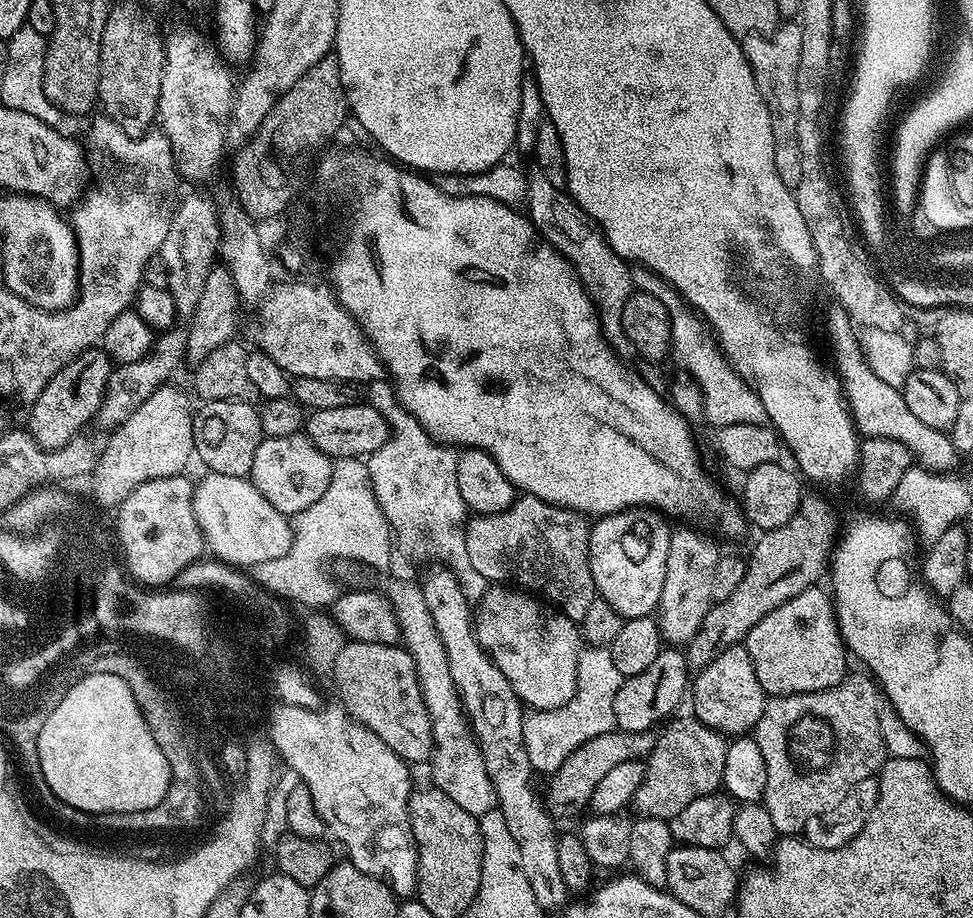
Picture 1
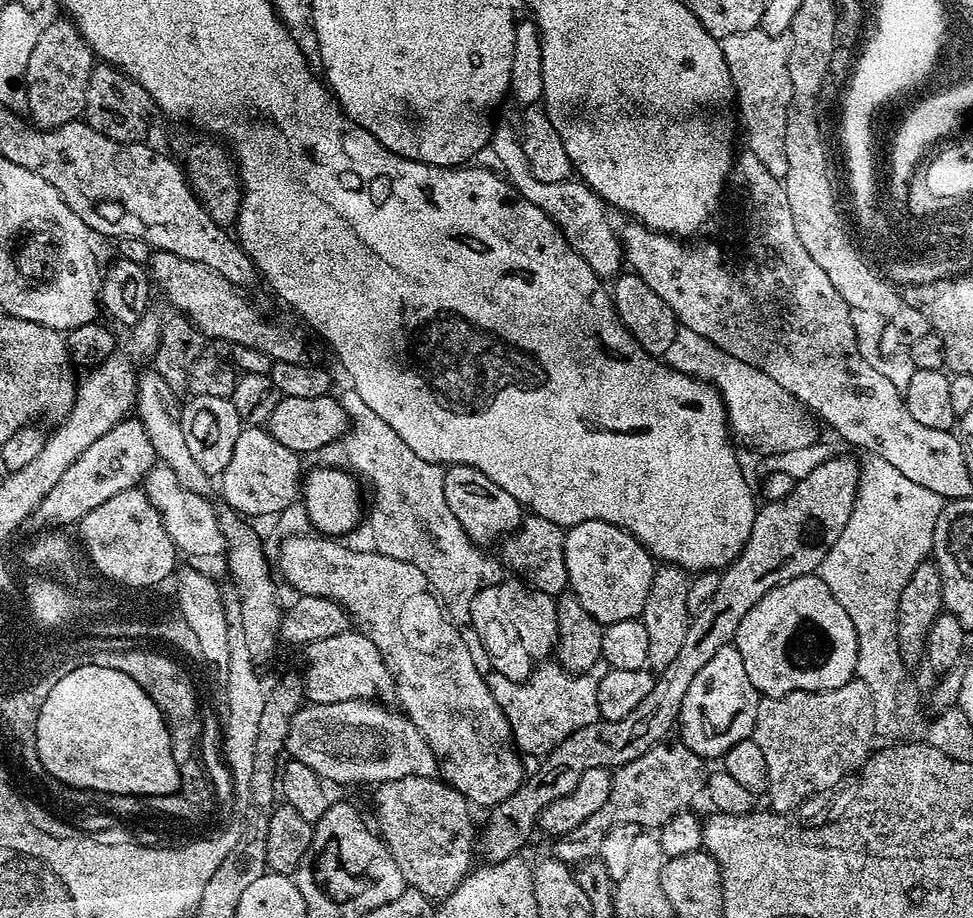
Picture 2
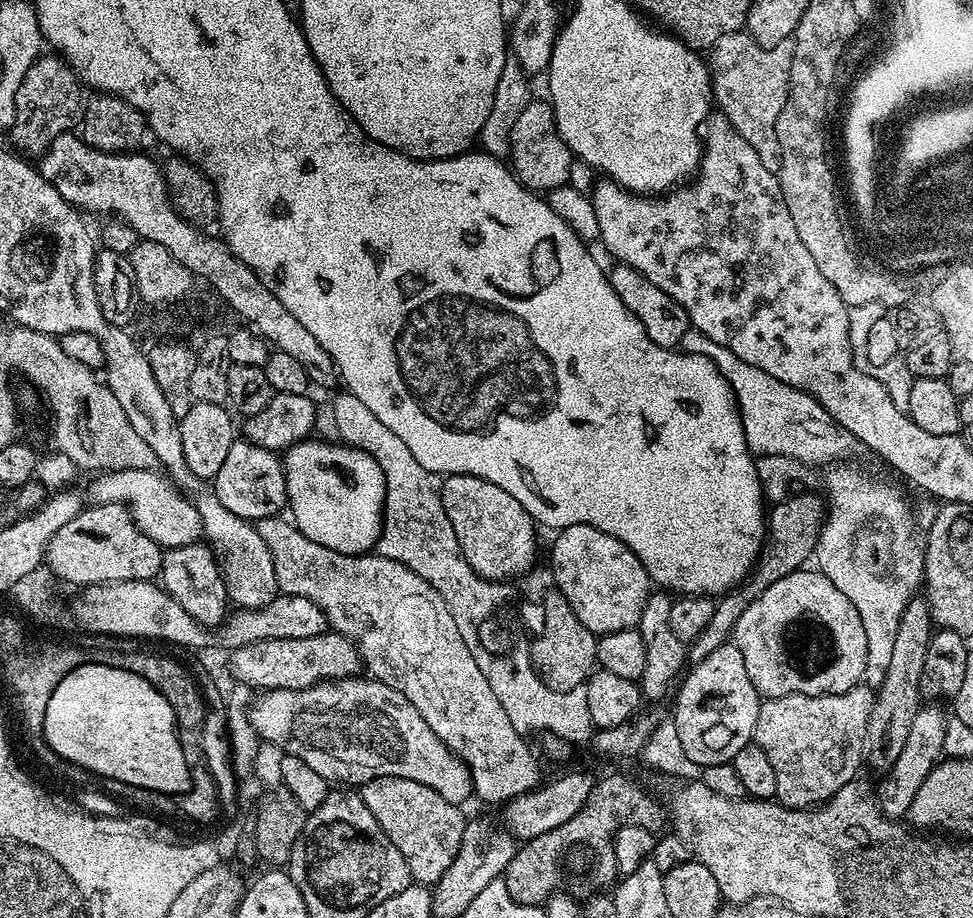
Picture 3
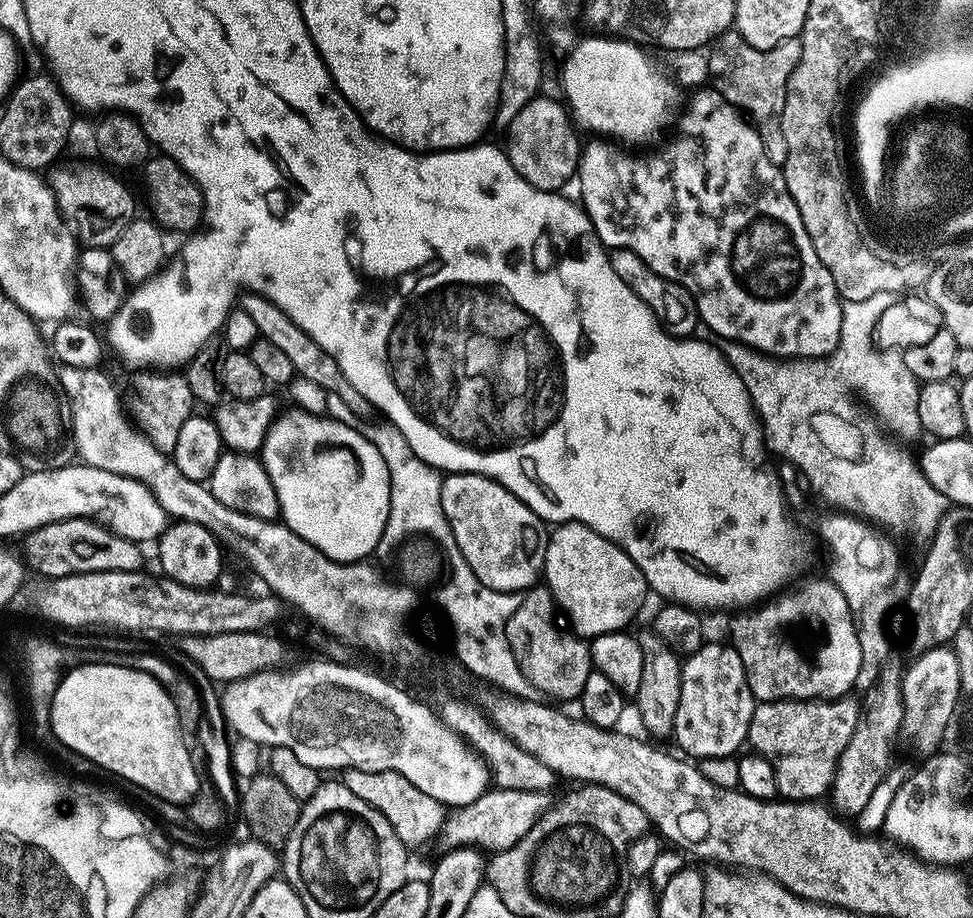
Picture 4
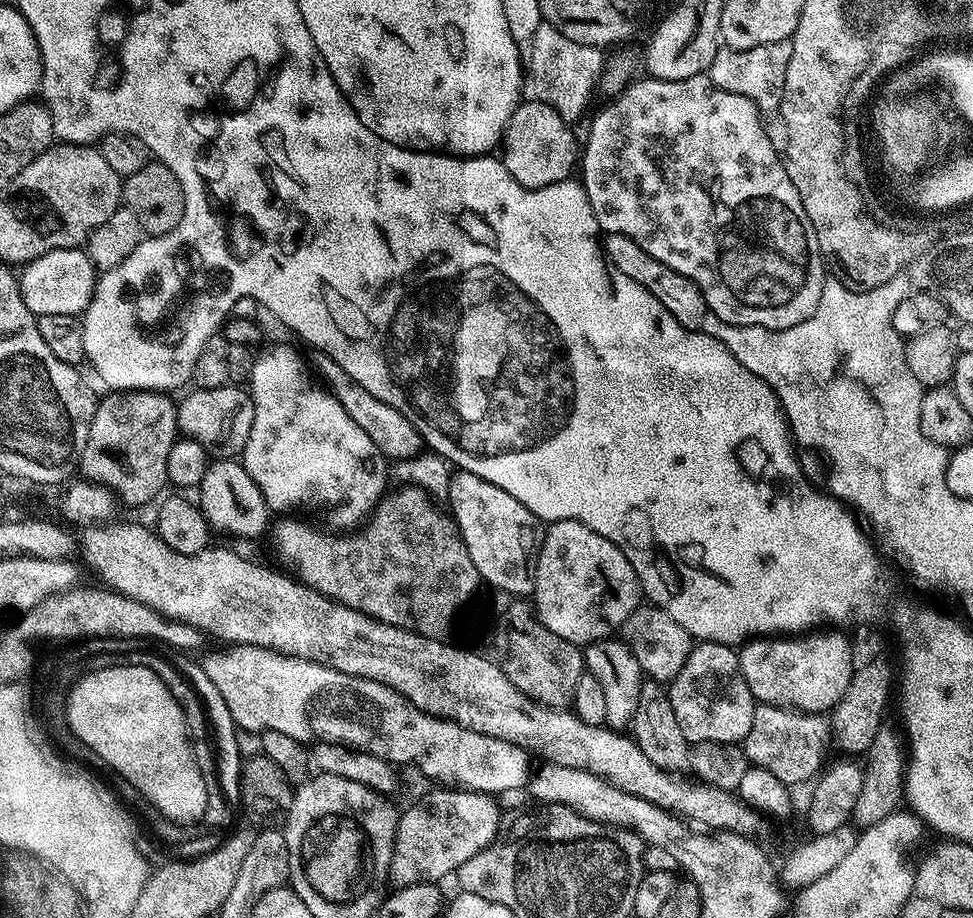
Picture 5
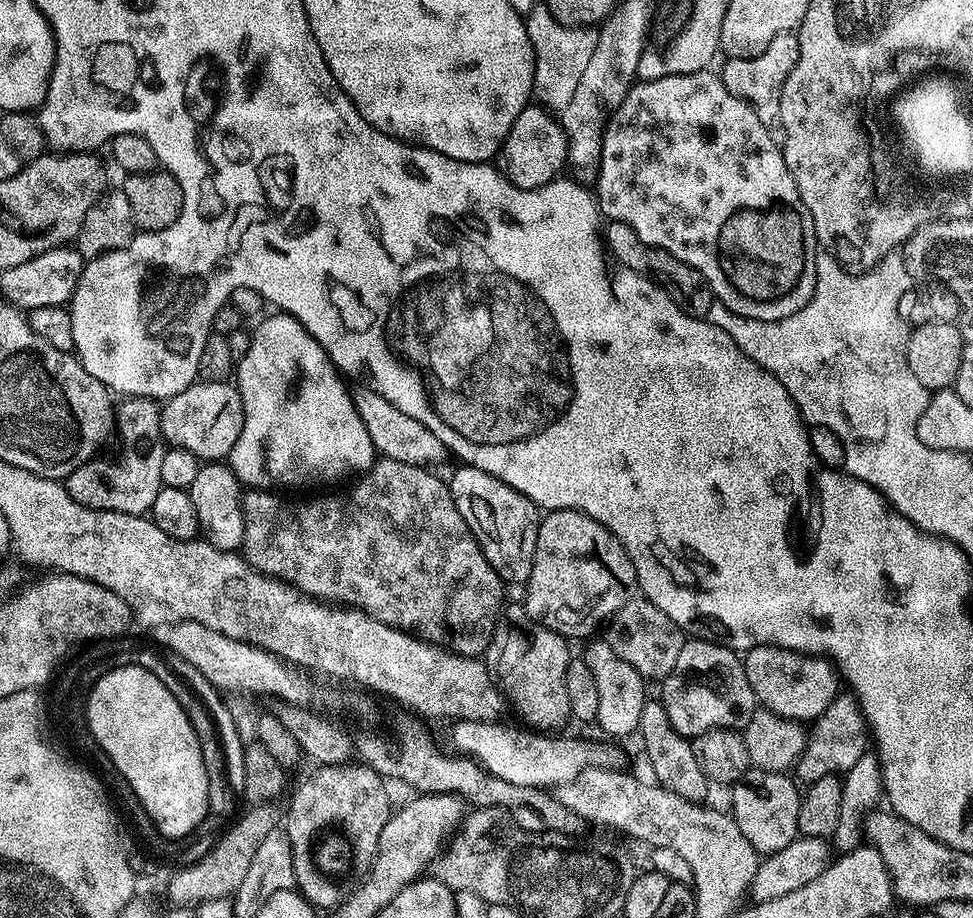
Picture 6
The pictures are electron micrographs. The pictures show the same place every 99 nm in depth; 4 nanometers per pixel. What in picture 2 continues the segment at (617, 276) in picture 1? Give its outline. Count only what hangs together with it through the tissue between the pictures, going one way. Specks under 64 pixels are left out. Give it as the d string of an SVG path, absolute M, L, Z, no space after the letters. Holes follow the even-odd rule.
M508 120L495 121L490 152L496 155L497 162L501 164L499 167L512 187L560 227L560 232L568 239L570 246L587 262L596 276L615 278L621 275L624 249L620 247L620 237L617 229L612 229L612 224L608 221L609 209L587 184L576 178L569 178L557 184L543 184L538 178L534 178L530 162L526 162L526 154L520 149L517 125L512 125Z

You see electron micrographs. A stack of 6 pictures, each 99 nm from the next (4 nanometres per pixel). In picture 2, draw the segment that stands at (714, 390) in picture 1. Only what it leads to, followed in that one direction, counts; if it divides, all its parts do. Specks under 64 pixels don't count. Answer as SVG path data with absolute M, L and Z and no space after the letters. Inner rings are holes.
M683 326L677 327L674 342L670 342L670 350L664 352L662 360L669 368L713 385L724 402L731 431L737 437L740 435L750 447L760 452L800 452L815 442L817 421L809 415L805 405L782 390L774 378L726 354L714 346L714 342L702 338L702 334L694 334L694 330Z

